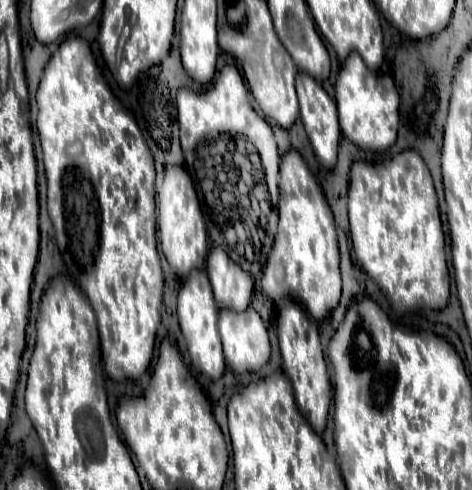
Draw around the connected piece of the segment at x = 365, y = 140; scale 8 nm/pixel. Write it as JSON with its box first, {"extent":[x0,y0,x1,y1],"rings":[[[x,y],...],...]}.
{"extent":[335,52,399,152],"rings":[[[351,52],[341,68],[335,84],[335,102],[343,138],[351,140],[357,148],[381,152],[395,144],[399,126],[399,92],[391,78],[377,78],[369,74],[357,52]]]}

